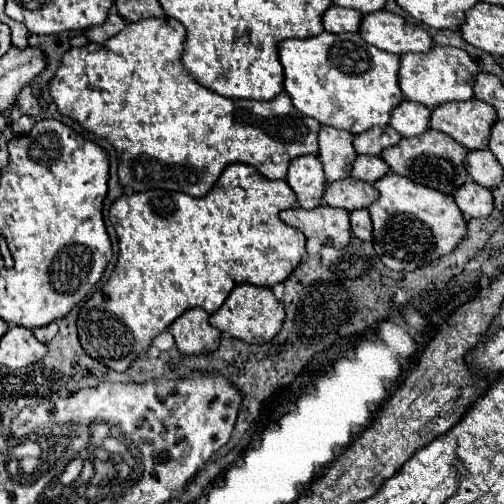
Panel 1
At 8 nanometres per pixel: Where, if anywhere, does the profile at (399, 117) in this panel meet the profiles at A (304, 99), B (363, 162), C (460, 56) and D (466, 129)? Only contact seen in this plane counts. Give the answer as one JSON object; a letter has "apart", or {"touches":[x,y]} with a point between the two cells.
{"A":{"touches":[393,110]},"B":"apart","C":{"touches":[419,102]},"D":{"touches":[430,118]}}

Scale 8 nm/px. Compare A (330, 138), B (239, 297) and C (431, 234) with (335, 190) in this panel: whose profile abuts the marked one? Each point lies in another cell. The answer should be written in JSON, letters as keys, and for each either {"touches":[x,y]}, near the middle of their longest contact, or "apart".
{"A":{"touches":[337,180]},"B":"apart","C":{"touches":[378,194]}}

